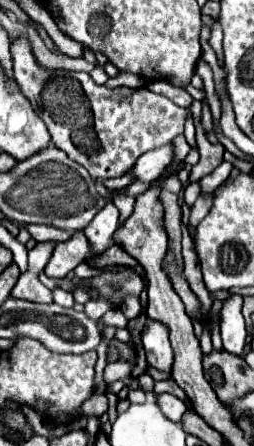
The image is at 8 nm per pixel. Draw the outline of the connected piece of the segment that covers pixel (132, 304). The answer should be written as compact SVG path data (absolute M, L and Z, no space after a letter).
M127 297L127 299L125 299L125 305L121 307L121 311L123 311L123 315L125 315L127 319L135 319L135 317L141 313L141 303L139 303L139 299L137 299L137 297Z

